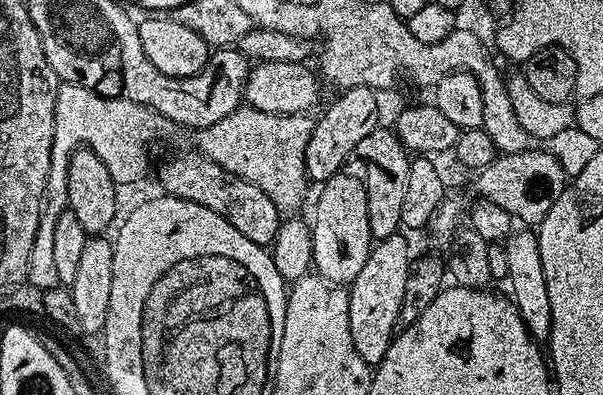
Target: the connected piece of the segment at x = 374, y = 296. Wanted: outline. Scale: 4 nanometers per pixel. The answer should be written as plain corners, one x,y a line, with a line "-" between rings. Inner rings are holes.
397,232
389,238
381,238
375,243
358,276
352,281
348,290
350,300
350,340
358,348
358,356
366,360
370,367
377,367
384,361
392,339
397,333
398,310
405,295
406,276
410,255
408,242
403,233

